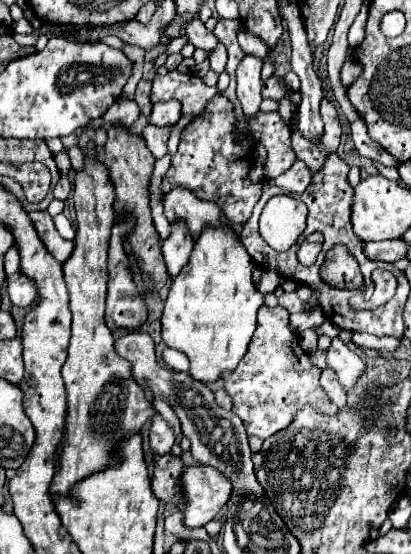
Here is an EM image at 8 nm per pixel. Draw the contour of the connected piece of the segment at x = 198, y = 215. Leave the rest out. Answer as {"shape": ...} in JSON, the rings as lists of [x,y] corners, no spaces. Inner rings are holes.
{"shape":[[[174,186],[164,196],[164,214],[170,222],[174,218],[186,220],[192,238],[204,226],[220,226],[220,208],[214,202],[202,202],[190,190],[182,190],[182,186]]]}

